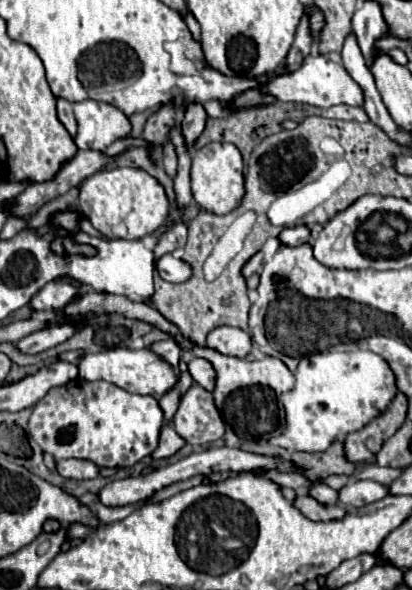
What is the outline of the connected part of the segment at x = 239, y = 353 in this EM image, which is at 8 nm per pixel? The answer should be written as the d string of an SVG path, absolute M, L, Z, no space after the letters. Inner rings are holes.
M215 327L207 335L207 347L223 353L223 355L233 355L233 357L245 357L251 353L251 339L247 331L237 329L237 327Z

